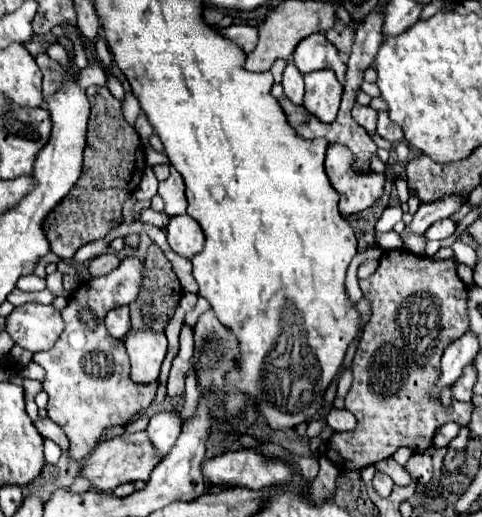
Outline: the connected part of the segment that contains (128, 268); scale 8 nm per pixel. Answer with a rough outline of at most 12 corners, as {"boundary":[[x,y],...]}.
{"boundary":[[142,260],[90,278],[34,354],[48,418],[84,460],[156,398],[130,380],[106,312],[134,302]]}

